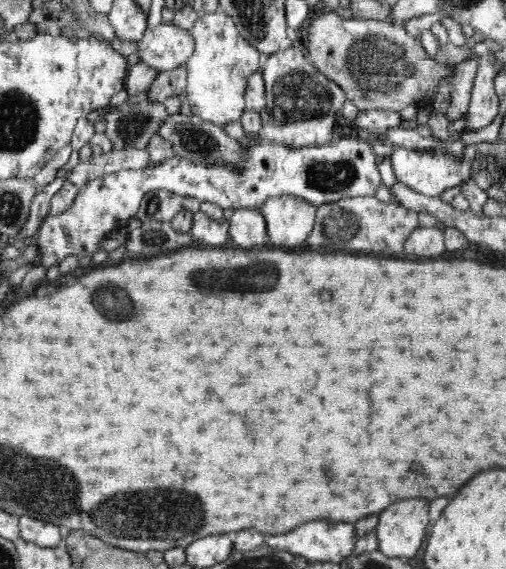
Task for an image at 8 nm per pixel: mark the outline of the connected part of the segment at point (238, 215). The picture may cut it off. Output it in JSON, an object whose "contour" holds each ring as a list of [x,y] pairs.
{"contour":[[[236,209],[228,220],[229,242],[236,248],[269,244],[266,221],[260,210]]]}

